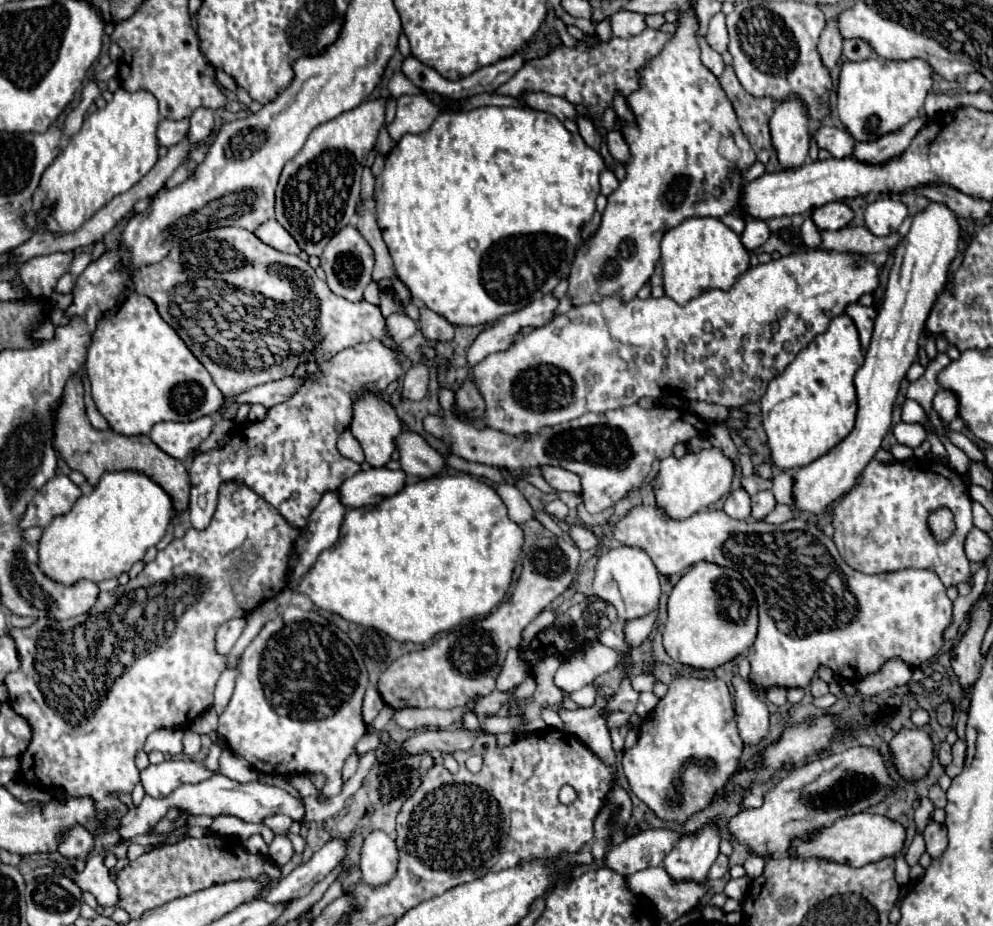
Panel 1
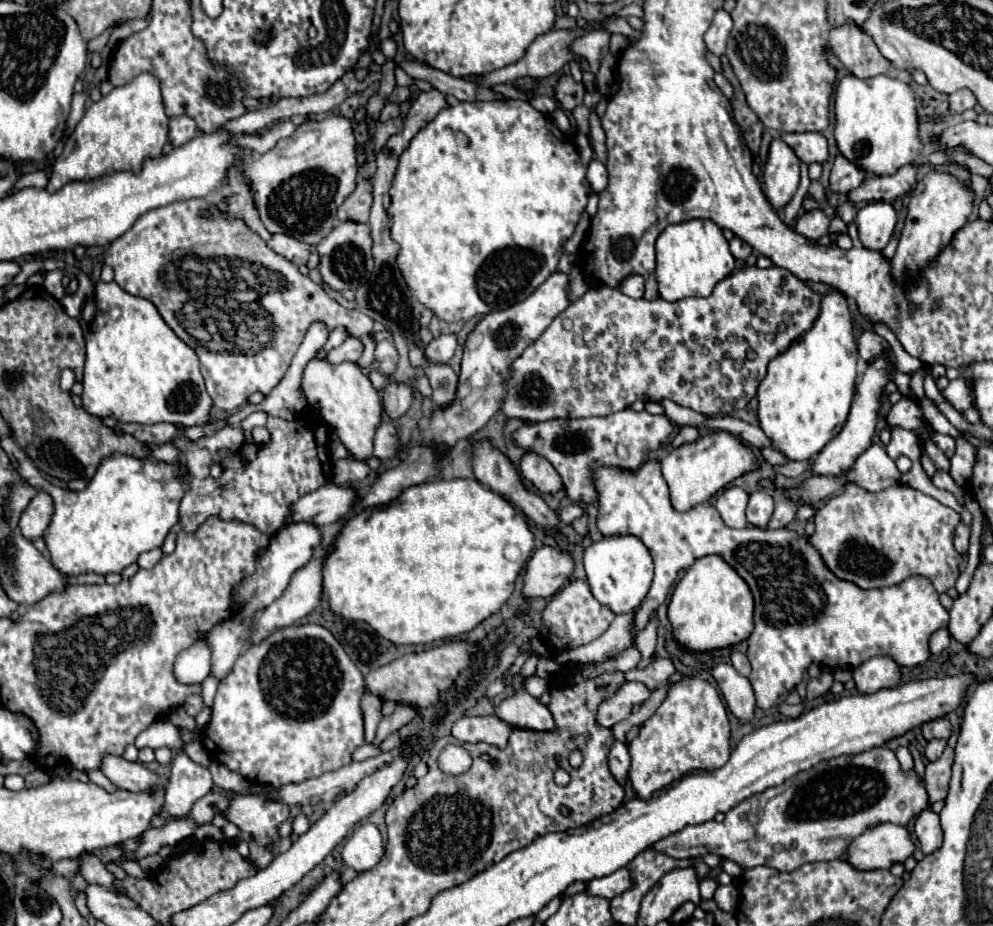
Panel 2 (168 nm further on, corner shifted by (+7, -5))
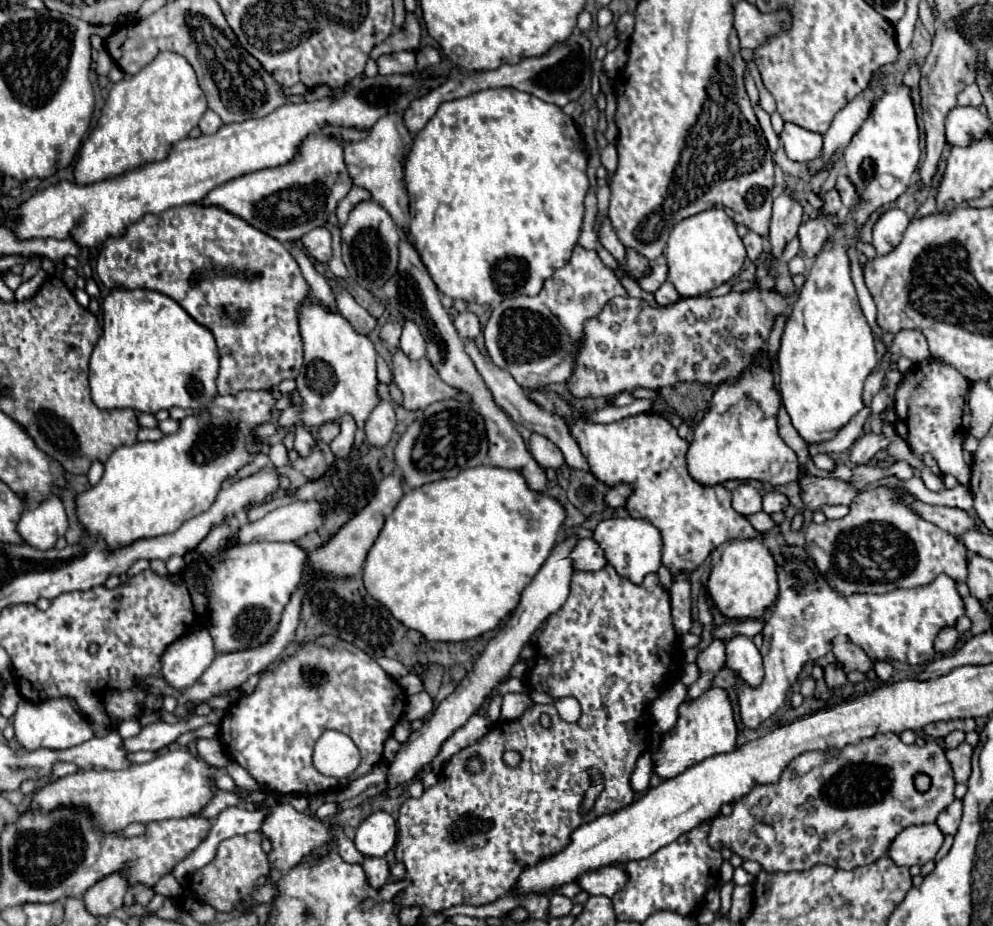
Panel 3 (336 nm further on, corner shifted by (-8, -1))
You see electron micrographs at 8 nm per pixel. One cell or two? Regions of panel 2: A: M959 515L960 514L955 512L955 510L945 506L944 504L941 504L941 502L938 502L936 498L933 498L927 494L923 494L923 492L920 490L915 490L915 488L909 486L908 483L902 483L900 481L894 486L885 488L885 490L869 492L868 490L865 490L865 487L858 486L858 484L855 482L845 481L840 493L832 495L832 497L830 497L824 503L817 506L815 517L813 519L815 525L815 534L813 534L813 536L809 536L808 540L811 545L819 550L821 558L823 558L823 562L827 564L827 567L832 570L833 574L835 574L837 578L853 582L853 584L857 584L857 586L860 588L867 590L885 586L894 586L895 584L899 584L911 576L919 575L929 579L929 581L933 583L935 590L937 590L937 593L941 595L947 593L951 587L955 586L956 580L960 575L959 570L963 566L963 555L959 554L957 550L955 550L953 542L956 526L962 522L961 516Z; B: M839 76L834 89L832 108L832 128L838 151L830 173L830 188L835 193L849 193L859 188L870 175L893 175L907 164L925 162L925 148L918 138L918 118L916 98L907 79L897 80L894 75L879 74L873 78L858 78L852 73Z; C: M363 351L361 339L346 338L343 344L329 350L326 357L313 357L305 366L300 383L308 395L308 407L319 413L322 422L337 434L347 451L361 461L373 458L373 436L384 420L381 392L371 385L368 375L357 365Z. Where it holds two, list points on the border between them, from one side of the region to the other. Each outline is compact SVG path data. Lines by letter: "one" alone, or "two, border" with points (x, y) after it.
A: one
B: two, border (837, 151), (860, 165), (870, 174)
C: two, border (326, 357), (325, 359), (329, 363), (338, 364), (349, 360), (356, 364)

